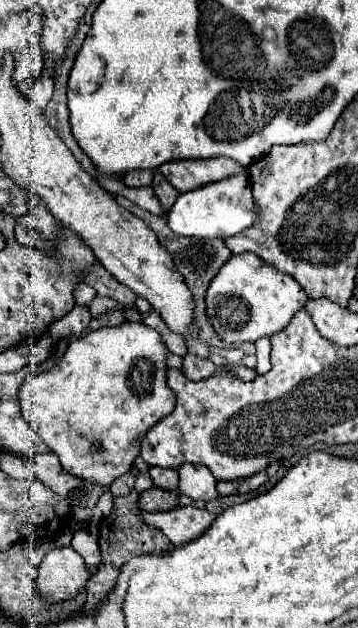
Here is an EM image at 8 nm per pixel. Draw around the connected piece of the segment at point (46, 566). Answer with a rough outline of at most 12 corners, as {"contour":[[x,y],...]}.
{"contour":[[55,546],[39,566],[39,590],[69,600],[89,572],[71,546]]}

